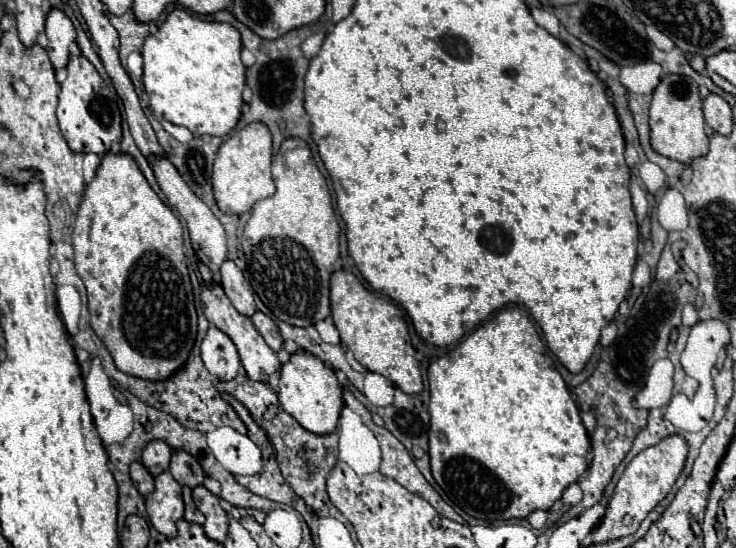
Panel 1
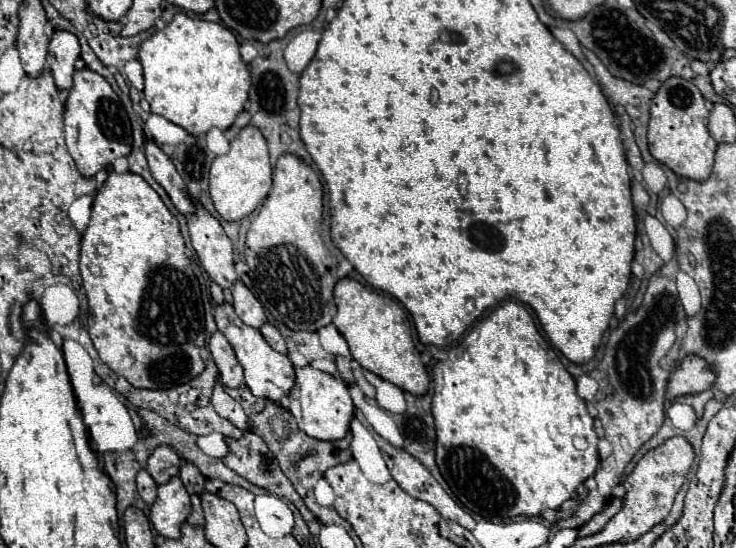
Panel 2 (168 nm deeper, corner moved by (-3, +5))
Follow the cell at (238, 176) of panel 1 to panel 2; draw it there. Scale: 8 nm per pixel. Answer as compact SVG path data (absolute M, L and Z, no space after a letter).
M244 127L230 141L230 153L214 159L208 185L210 185L210 197L214 203L214 209L226 221L240 221L248 217L266 199L272 187L272 167L268 161L266 141L256 127Z

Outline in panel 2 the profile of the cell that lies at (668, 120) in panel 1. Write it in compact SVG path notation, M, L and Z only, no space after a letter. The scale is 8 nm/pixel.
M670 77L662 83L650 109L648 149L658 163L670 167L678 177L694 181L706 181L710 177L714 165L714 147L710 147L708 109L706 99L694 83L680 77Z

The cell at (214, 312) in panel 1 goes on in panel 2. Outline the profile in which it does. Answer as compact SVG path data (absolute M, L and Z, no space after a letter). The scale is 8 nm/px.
M228 303L218 305L214 317L216 317L218 331L230 341L230 345L232 345L232 349L236 353L236 359L238 359L238 363L244 369L244 383L246 383L246 387L252 391L252 395L270 399L276 405L280 405L282 399L294 387L294 379L296 379L294 377L294 365L290 363L290 359L286 355L282 355L282 353L276 353L264 341L264 337L262 337L262 333L258 329L252 329L252 327L244 325L240 321L240 317L236 317L236 311L232 309L232 305L228 305Z

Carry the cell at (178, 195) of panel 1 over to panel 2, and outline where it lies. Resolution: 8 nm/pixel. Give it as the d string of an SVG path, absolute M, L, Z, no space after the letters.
M198 203L196 213L188 215L186 219L192 247L196 249L202 267L214 283L218 283L222 289L230 289L238 275L232 261L232 241L224 233L222 225Z

